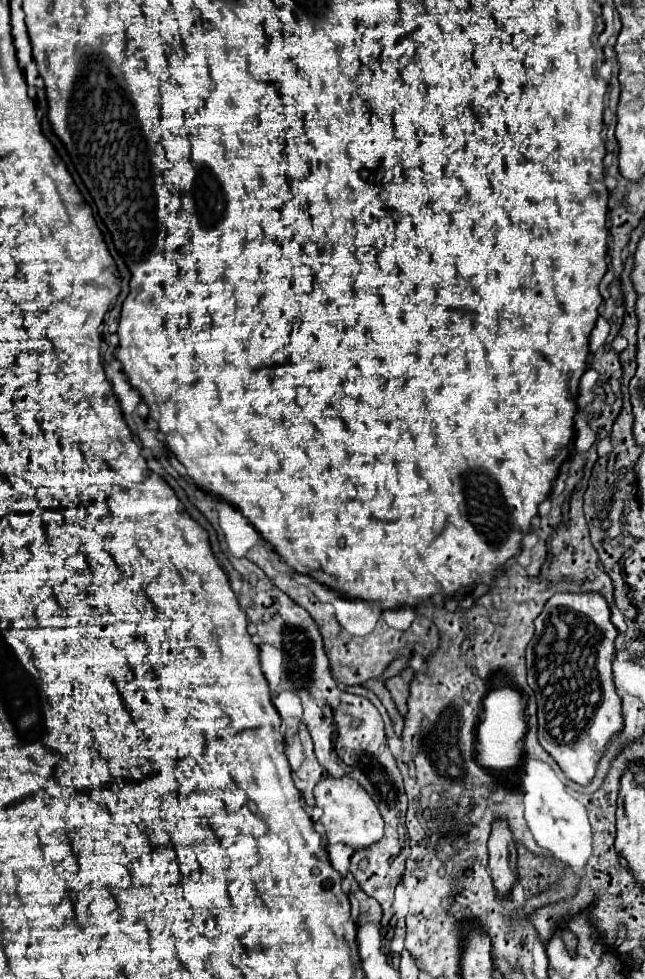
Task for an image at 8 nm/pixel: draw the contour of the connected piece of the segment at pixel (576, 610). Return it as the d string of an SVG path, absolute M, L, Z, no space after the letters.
M557 593L535 619L535 635L527 645L527 683L537 697L539 743L579 785L593 781L607 745L625 727L611 669L615 637L609 605L599 593Z

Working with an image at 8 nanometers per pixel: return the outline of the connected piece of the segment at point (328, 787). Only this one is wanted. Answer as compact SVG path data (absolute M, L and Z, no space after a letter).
M327 777L319 781L315 785L315 801L317 801L317 807L323 809L321 825L325 827L325 835L329 843L345 843L359 849L359 847L369 847L383 837L381 813L375 801L369 797L369 793L355 779Z

